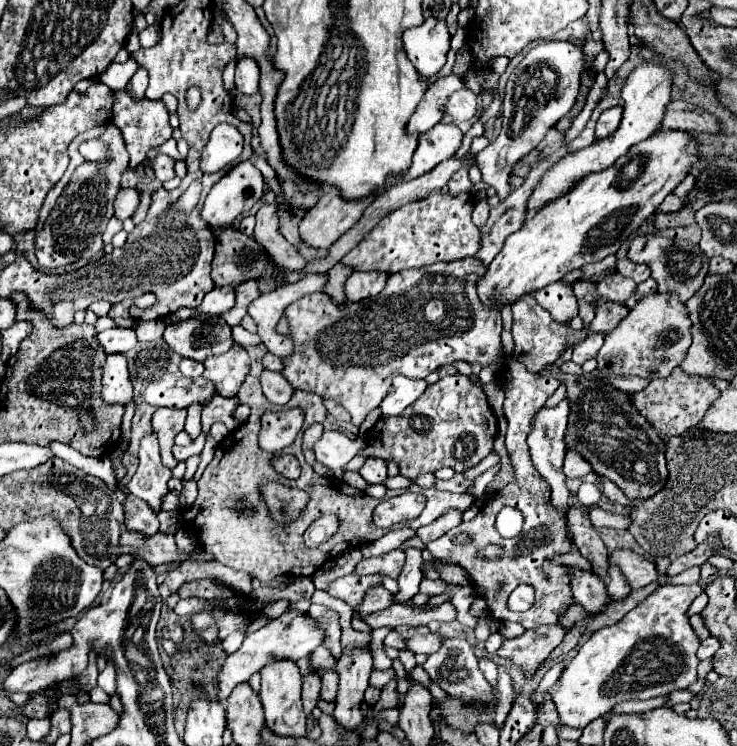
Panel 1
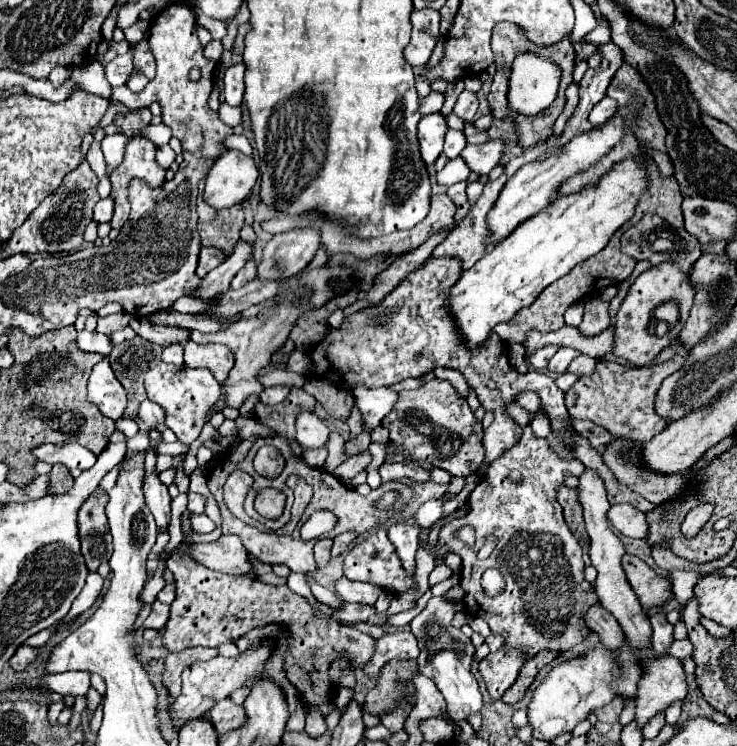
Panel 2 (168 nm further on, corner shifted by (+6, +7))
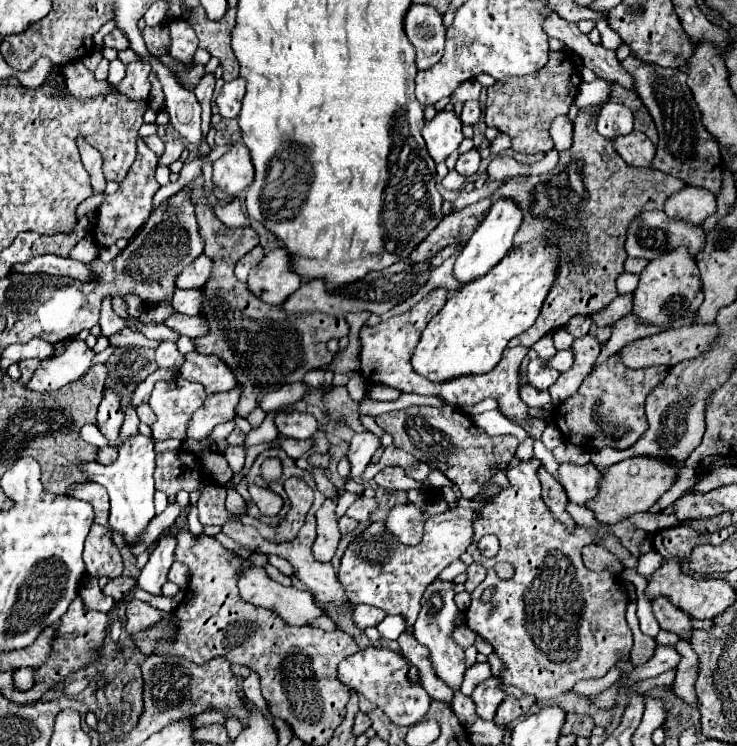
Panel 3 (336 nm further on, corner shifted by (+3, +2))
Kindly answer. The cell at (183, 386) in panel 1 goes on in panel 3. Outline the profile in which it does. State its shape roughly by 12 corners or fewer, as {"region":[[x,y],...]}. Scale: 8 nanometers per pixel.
{"region":[[176,374],[148,400],[154,440],[186,438],[204,404],[200,384]]}

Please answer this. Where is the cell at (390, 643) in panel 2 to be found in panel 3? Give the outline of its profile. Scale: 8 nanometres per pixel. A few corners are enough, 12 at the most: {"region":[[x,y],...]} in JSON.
{"region":[[366,648],[338,666],[350,690],[398,726],[418,724],[432,698],[408,680],[402,654]]}

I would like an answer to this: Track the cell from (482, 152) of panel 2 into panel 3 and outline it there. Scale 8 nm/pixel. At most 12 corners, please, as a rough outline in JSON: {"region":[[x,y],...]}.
{"region":[[476,148],[462,154],[456,172],[462,176],[476,174],[480,154]]}

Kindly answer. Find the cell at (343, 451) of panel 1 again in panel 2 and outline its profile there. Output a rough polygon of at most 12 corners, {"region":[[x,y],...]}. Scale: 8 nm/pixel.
{"region":[[315,413],[297,417],[303,449],[323,449],[329,427]]}

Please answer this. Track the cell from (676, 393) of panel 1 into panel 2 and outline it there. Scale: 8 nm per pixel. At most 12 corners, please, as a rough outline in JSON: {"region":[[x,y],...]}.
{"region":[[683,357],[651,367],[599,361],[565,405],[613,437],[651,441],[663,379]]}

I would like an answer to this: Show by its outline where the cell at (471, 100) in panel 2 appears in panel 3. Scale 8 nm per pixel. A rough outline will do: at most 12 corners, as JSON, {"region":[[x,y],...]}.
{"region":[[478,100],[464,102],[460,118],[476,124],[482,114]]}

